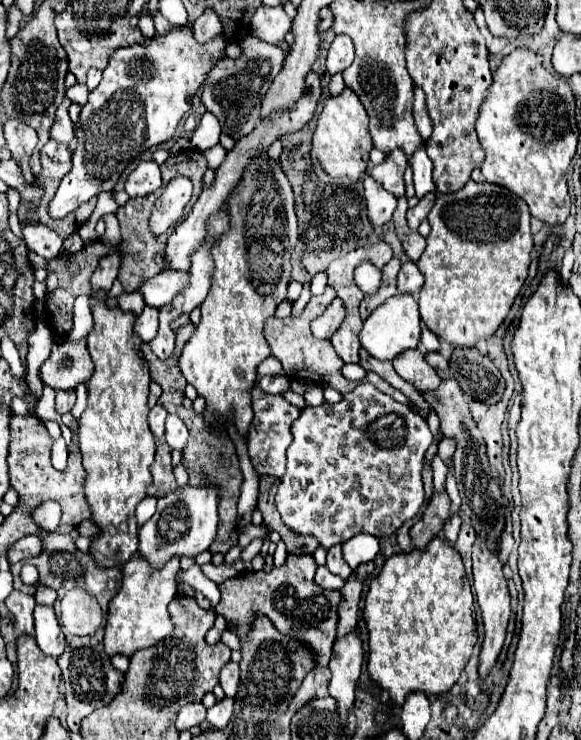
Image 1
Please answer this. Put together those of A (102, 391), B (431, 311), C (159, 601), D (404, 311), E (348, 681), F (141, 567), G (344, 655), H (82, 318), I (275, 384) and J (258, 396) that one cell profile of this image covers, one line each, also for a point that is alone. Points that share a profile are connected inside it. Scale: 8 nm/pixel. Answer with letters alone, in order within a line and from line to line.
A
B
C F
D
E G
H
I
J

